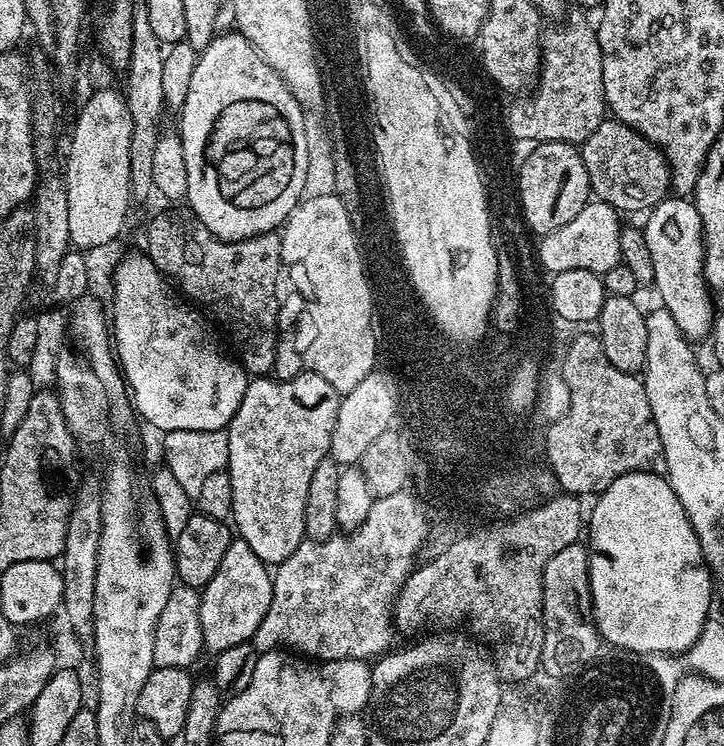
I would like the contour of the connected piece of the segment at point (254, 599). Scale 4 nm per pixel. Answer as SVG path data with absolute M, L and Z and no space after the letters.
M233 538L230 542L230 550L226 550L222 562L218 565L218 571L214 573L214 578L210 578L210 582L200 592L200 621L205 653L219 654L230 650L230 646L238 646L251 641L262 618L266 618L266 610L270 610L272 577L273 573L269 565L263 564L258 554L254 554L254 550L250 550L250 546L246 546L244 540Z

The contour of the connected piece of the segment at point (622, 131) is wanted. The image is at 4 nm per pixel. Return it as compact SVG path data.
M605 118L598 130L594 130L594 134L590 134L590 138L579 145L579 149L590 178L591 195L597 201L608 203L617 212L643 213L655 208L669 195L672 172L668 168L668 159L629 124L615 118Z

